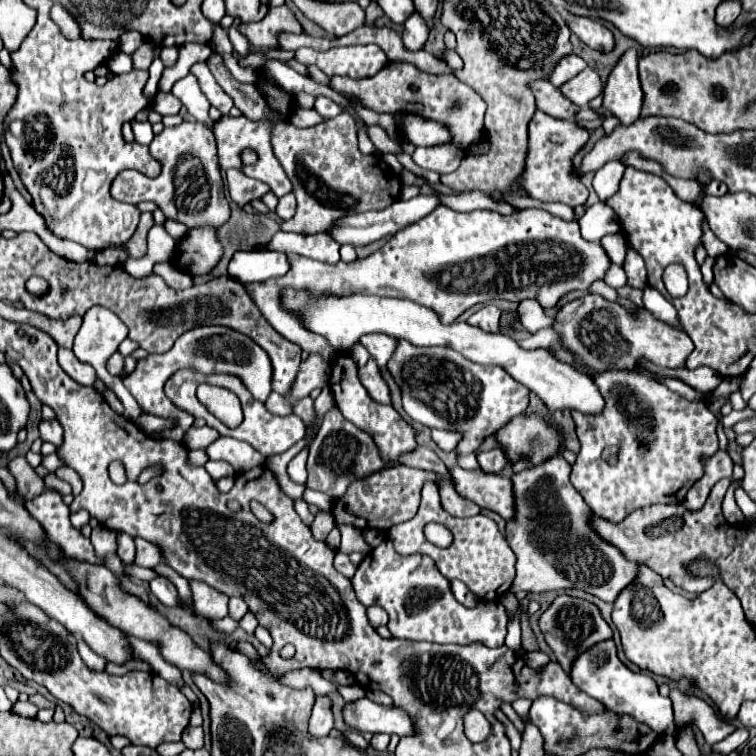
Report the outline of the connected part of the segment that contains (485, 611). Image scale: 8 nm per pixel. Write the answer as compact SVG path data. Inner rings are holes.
M389 538L381 542L359 564L357 574L351 578L357 600L363 606L383 606L389 614L389 630L393 638L411 642L437 642L437 644L485 644L499 648L507 634L507 614L501 602L479 602L475 608L461 606L451 594L449 580L437 572L431 558L401 556L393 550Z

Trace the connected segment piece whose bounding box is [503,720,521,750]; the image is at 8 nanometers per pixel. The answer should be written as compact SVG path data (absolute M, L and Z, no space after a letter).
M509 720L503 722L503 726L505 726L505 734L507 734L509 742L511 742L511 748L513 748L513 750L519 750L519 744L521 744L521 734L519 734L519 730L517 730Z

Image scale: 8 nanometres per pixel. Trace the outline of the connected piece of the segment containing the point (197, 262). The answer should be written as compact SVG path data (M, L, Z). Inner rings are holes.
M197 226L189 229L184 235L183 252L188 257L180 255L178 260L171 260L173 266L189 276L205 276L219 264L225 250L217 238L217 230L209 226Z

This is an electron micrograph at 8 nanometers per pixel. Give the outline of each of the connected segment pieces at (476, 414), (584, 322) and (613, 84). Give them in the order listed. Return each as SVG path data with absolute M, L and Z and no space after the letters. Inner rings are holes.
M399 340L397 352L393 354L393 358L389 360L387 366L389 366L395 382L401 386L403 408L415 422L425 424L429 428L455 430L455 432L463 434L463 438L457 446L457 454L475 452L487 436L493 436L513 416L523 414L529 404L529 388L517 384L517 380L513 380L503 368L475 364L475 362L467 360L465 356L459 356L459 352L453 352L451 348L439 348L439 346L417 348L405 340Z
M587 294L583 300L565 304L559 308L555 322L555 330L563 334L561 344L589 370L635 368L639 356L663 368L685 368L685 360L693 352L693 342L685 332L653 318L647 310L641 310L639 316L633 318L621 306L607 302L599 294Z
M629 48L613 66L603 92L603 106L611 110L621 124L631 124L639 118L643 92L637 76L637 48Z

